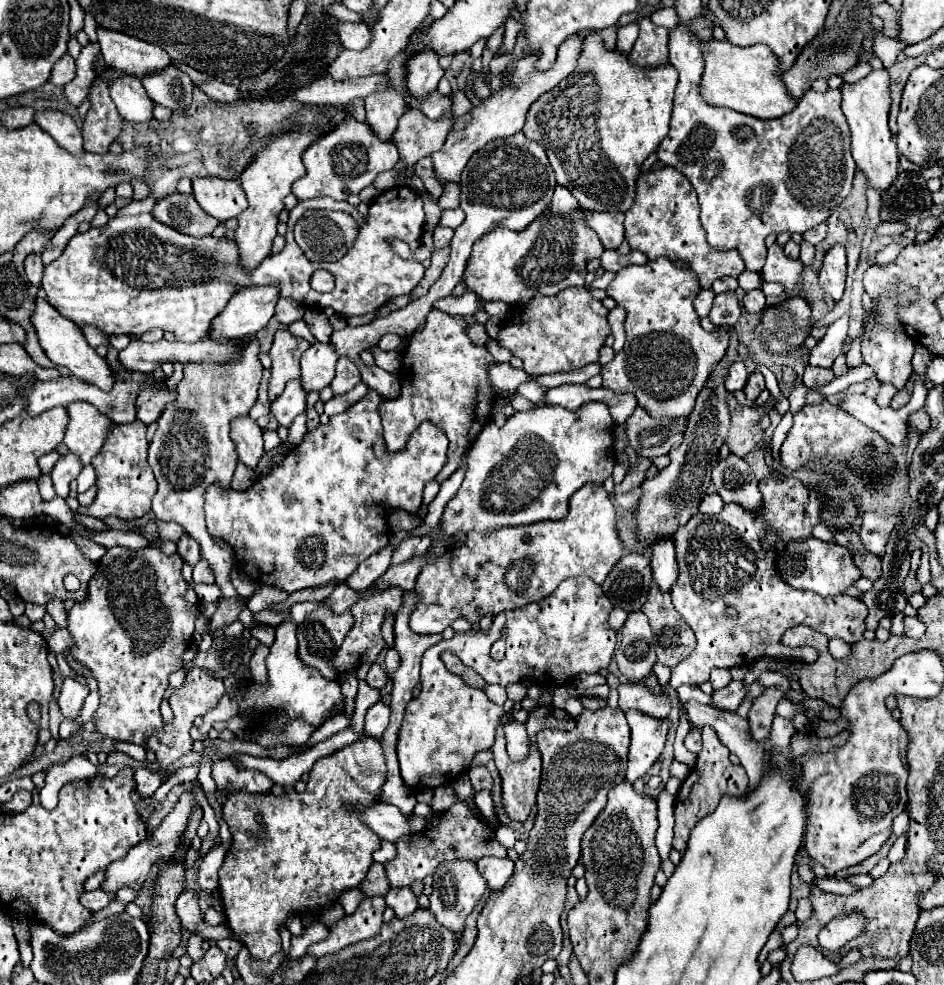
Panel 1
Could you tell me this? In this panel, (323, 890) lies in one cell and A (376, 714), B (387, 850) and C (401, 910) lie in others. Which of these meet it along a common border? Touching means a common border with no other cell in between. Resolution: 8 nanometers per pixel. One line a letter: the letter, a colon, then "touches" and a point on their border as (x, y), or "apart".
A: touches (372, 737)
B: touches (376, 850)
C: apart

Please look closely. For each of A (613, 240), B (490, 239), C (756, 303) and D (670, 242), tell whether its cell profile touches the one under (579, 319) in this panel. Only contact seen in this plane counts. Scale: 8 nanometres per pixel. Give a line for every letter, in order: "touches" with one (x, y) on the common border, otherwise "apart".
A: apart
B: touches (548, 294)
C: apart
D: apart

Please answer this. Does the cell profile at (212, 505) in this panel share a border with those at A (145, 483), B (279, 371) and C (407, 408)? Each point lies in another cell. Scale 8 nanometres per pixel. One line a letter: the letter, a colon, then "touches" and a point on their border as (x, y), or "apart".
A: apart
B: apart
C: touches (409, 435)

